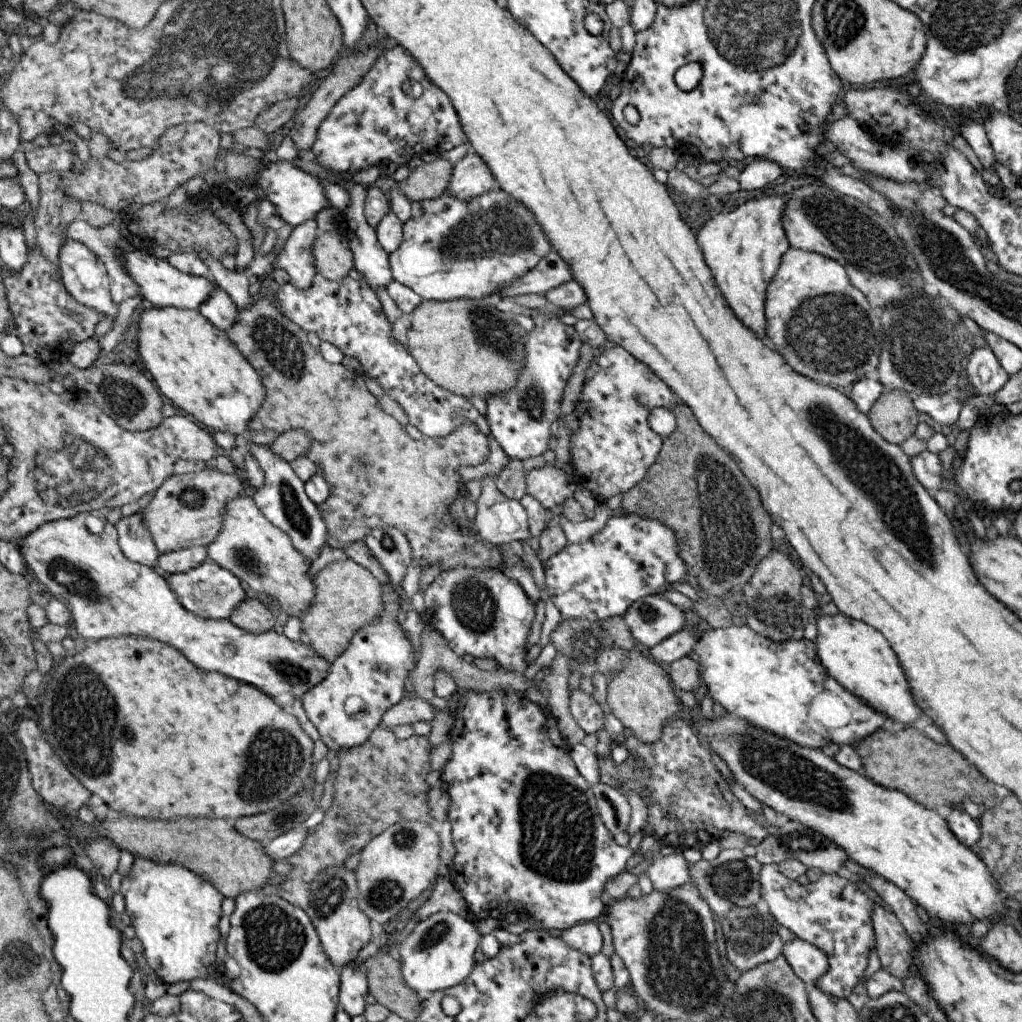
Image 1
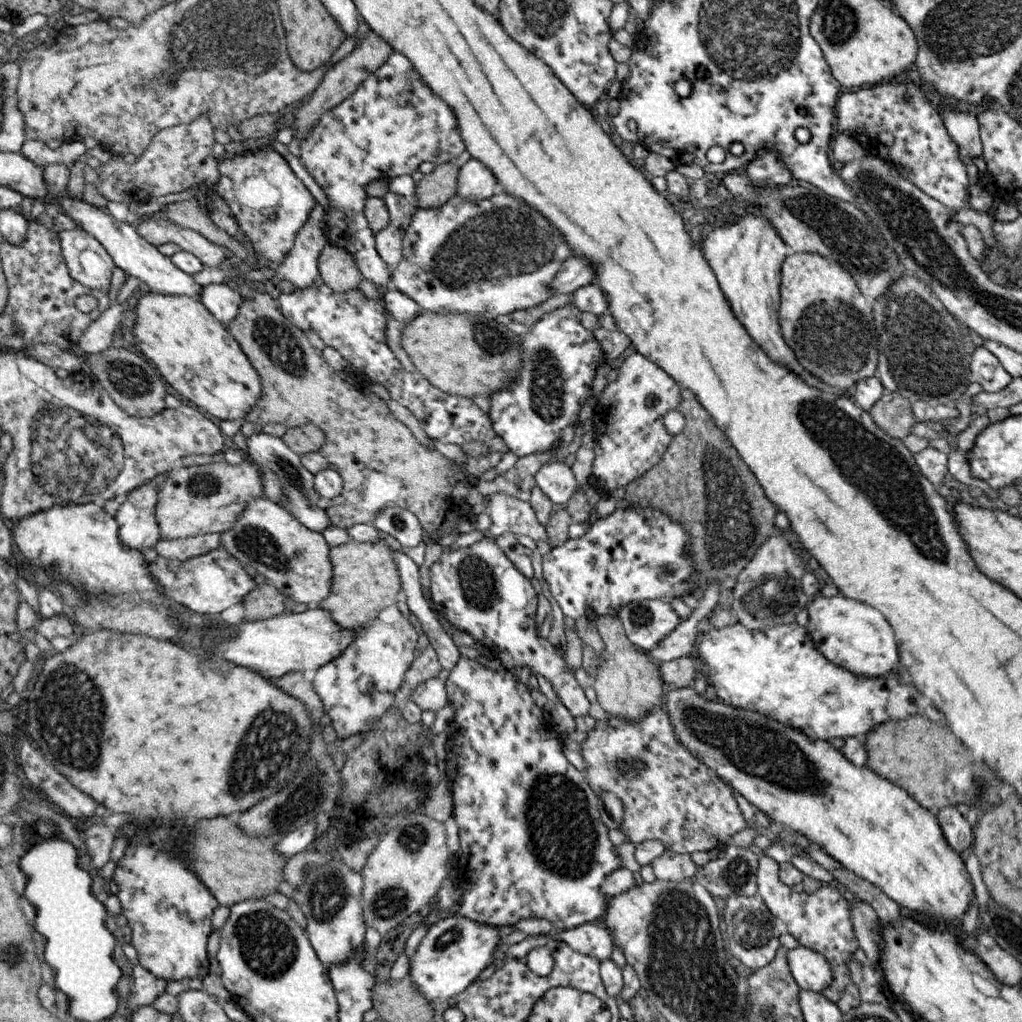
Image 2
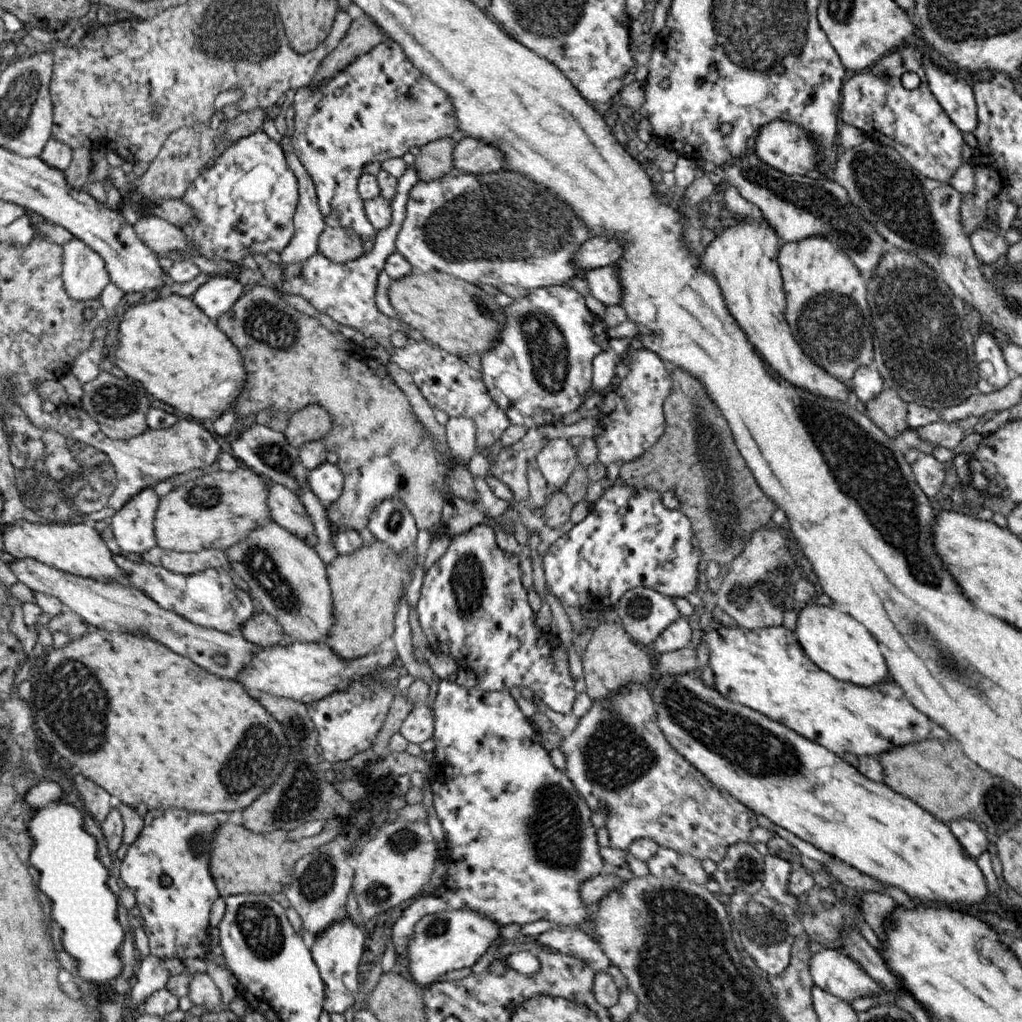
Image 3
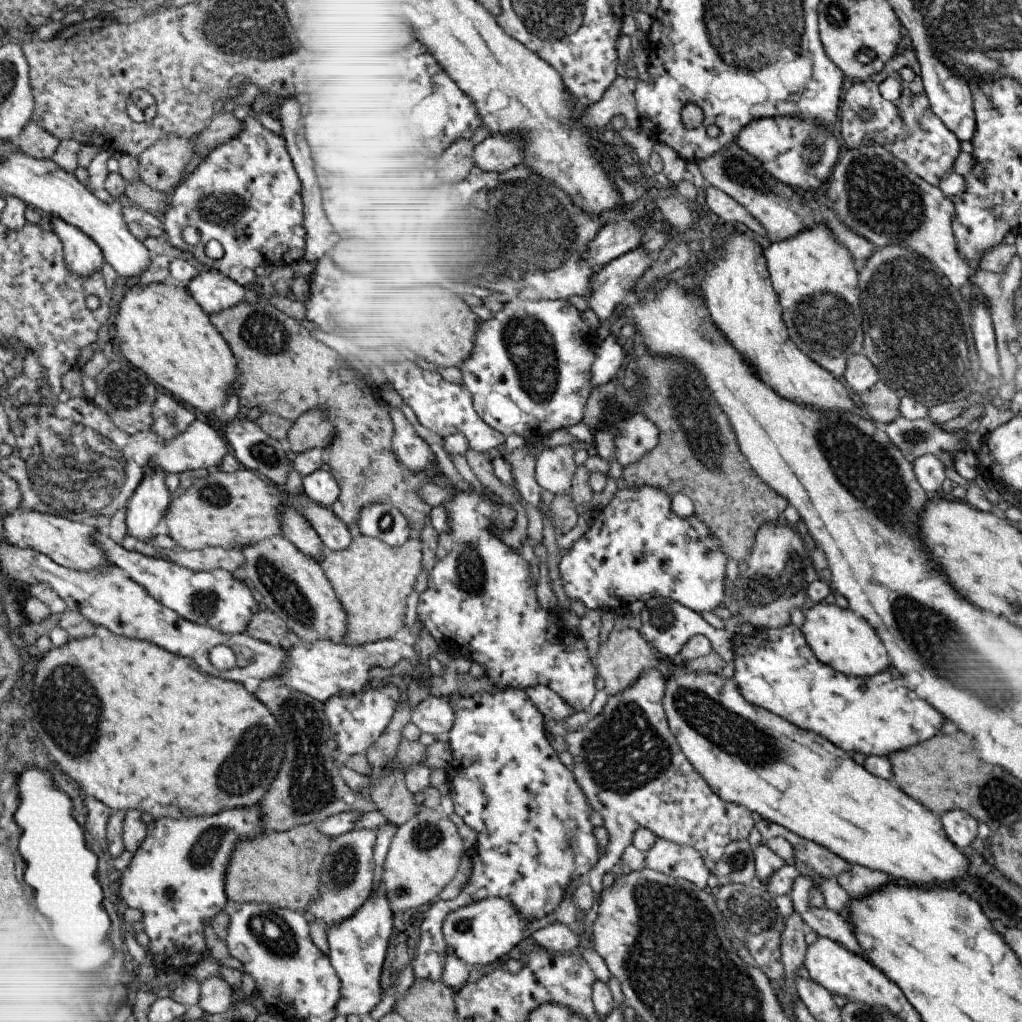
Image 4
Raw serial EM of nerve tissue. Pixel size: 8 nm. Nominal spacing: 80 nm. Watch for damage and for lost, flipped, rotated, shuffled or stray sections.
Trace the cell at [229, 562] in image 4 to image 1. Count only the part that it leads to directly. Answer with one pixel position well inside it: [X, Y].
[178, 562]

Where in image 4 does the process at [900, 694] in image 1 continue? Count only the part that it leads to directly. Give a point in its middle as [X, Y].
[838, 639]

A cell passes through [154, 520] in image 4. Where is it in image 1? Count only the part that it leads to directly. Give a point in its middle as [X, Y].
[138, 542]

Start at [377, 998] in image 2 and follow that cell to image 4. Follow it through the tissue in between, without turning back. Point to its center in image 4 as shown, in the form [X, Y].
[429, 1007]

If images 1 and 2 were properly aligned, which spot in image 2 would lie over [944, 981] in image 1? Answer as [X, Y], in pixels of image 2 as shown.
[931, 994]

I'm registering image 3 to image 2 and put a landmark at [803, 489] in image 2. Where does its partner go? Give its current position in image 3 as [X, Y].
[797, 492]

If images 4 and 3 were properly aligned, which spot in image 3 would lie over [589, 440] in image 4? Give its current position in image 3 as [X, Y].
[596, 427]

